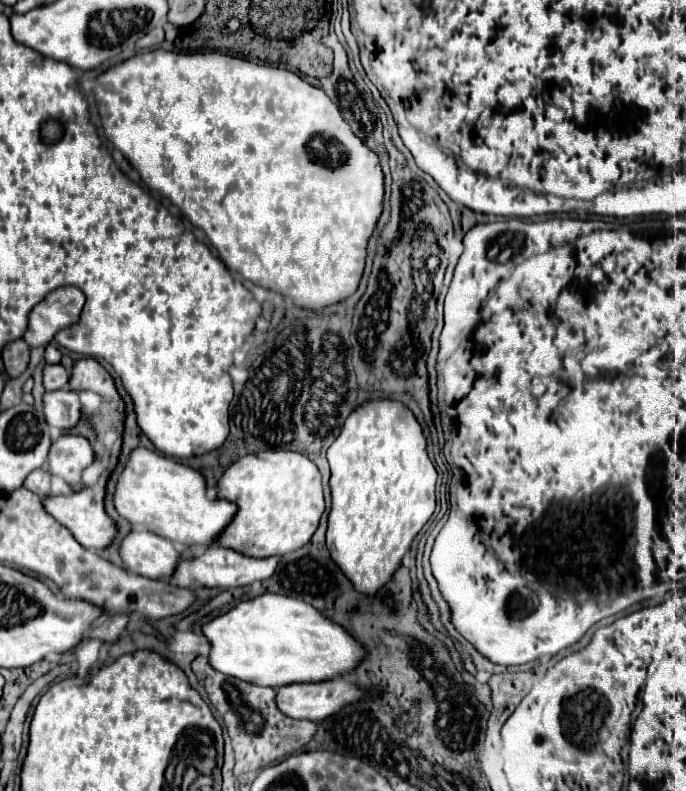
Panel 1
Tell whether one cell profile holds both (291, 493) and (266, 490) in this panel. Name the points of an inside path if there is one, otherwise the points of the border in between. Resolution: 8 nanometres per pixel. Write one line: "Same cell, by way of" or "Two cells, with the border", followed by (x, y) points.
Same cell, by way of (279, 491)

